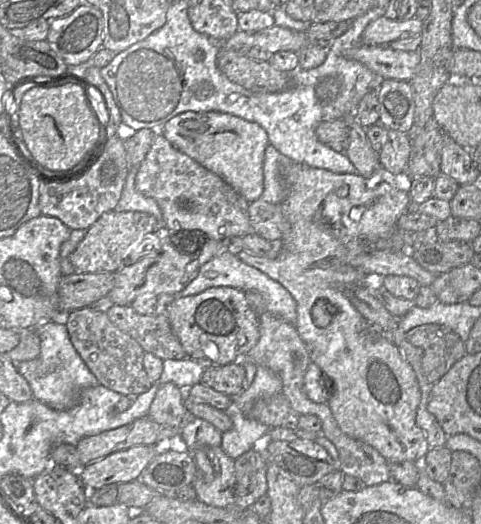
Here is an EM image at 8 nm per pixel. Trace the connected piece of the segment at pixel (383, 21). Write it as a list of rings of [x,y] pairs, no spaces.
[[[385,16],[372,20],[362,34],[362,43],[388,45],[394,40],[421,35],[423,21],[413,17],[406,21],[395,21]]]

